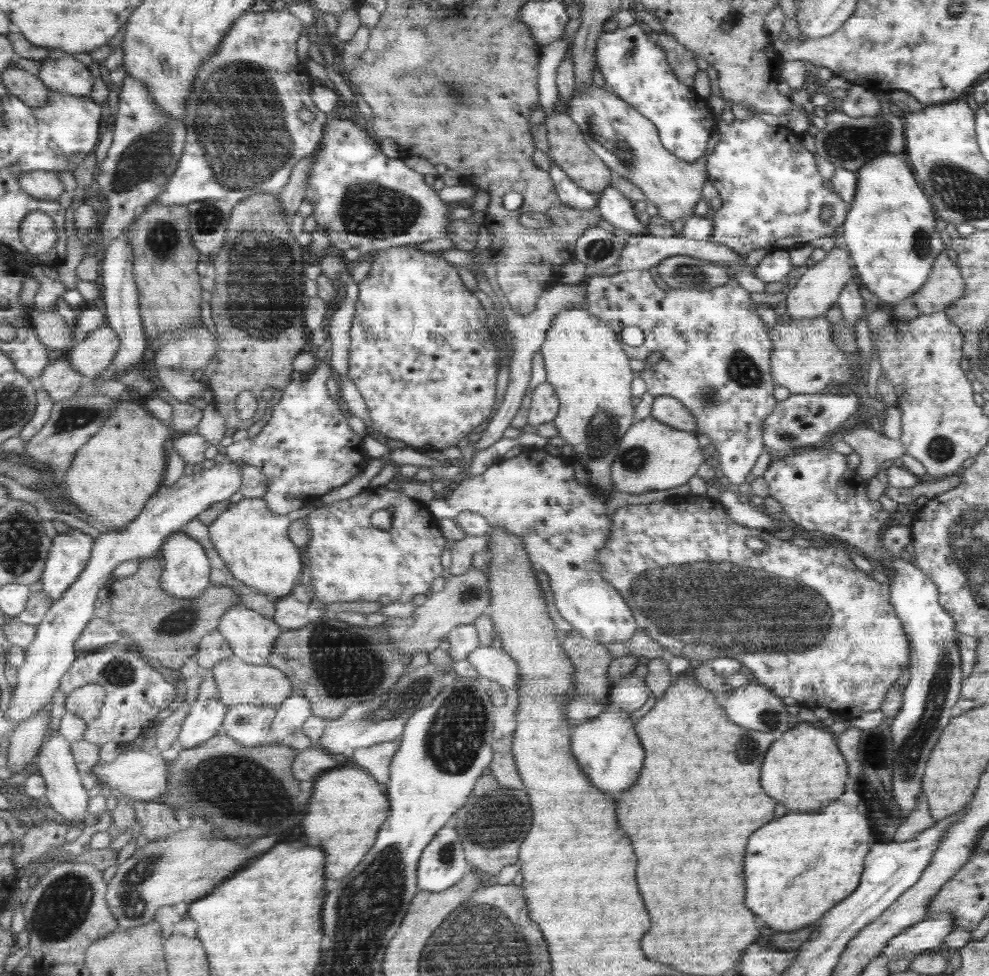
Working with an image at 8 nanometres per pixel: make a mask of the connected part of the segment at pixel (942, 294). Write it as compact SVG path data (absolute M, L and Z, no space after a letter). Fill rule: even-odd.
M940 255L924 288L912 295L912 302L919 312L929 315L946 311L950 304L963 298L966 292L966 281L962 270L952 256Z

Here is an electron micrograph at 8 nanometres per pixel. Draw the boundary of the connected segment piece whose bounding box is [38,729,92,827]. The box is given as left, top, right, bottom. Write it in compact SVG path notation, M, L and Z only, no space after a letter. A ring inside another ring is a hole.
M60 729L53 736L47 736L45 744L38 756L38 766L42 775L45 776L48 785L48 798L53 809L56 811L57 818L68 821L76 821L83 827L83 819L90 815L91 797L84 786L84 775L76 766L76 758L72 752L72 744L66 736L60 734Z

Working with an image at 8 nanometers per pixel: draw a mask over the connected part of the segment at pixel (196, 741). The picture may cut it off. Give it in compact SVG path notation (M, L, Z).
M201 669L200 674L204 679L199 688L200 697L192 713L188 714L179 739L186 750L200 746L219 735L230 710L230 706L221 700L213 670Z

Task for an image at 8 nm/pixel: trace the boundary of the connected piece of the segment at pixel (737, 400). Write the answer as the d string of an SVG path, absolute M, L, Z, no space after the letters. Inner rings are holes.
M630 270L613 276L592 276L587 281L587 305L589 311L609 324L616 334L628 327L638 327L644 333L644 344L622 344L628 356L644 360L652 352L662 353L658 362L647 363L640 371L652 396L668 395L681 400L698 421L696 432L705 433L719 452L720 473L735 487L745 482L754 471L759 456L764 452L763 429L767 416L775 410L774 374L771 372L772 340L768 328L760 320L756 305L750 304L750 294L736 278L730 278L722 286L699 289L660 289L649 270Z

